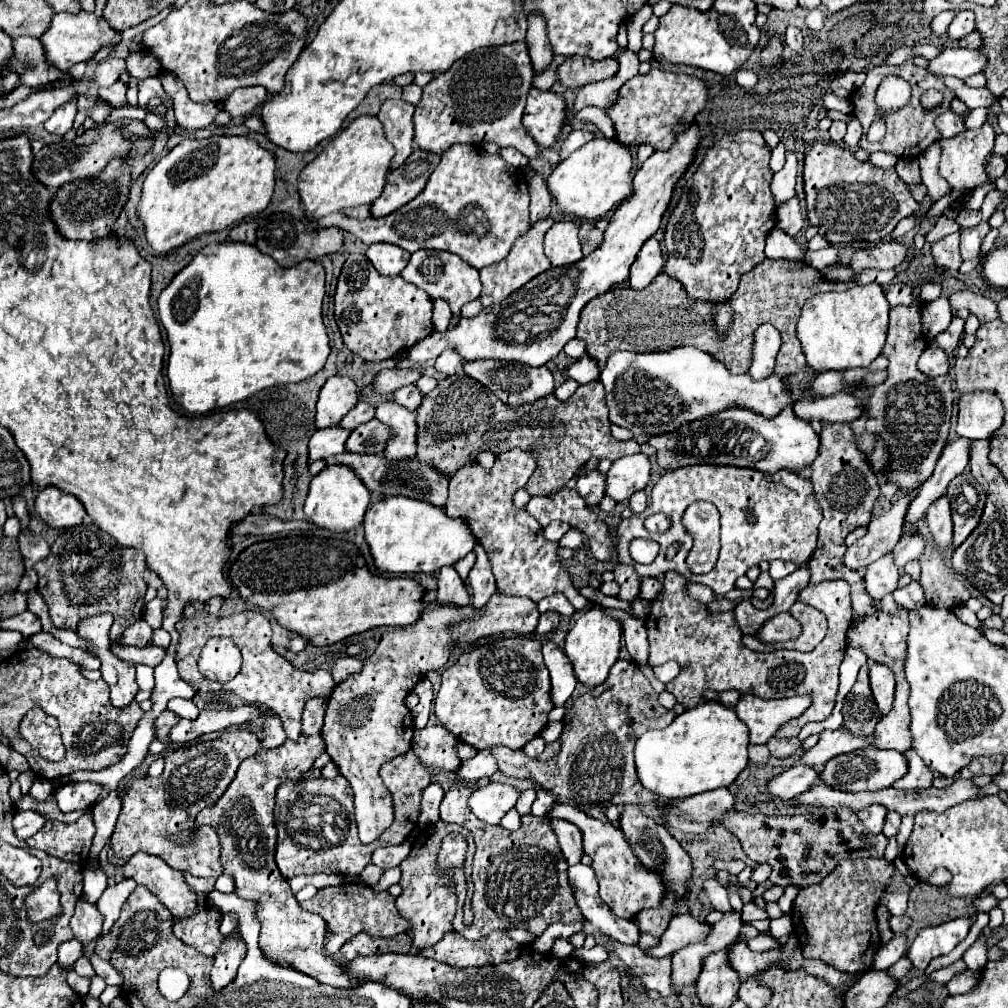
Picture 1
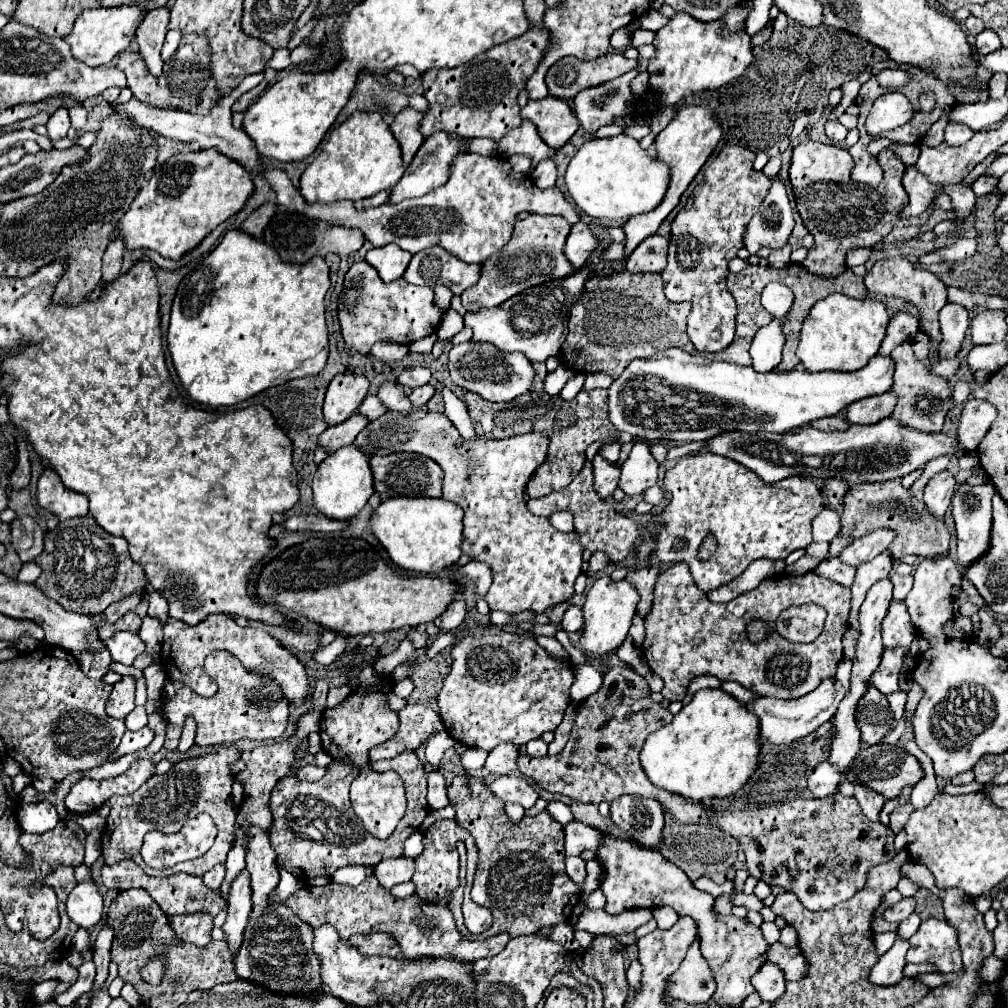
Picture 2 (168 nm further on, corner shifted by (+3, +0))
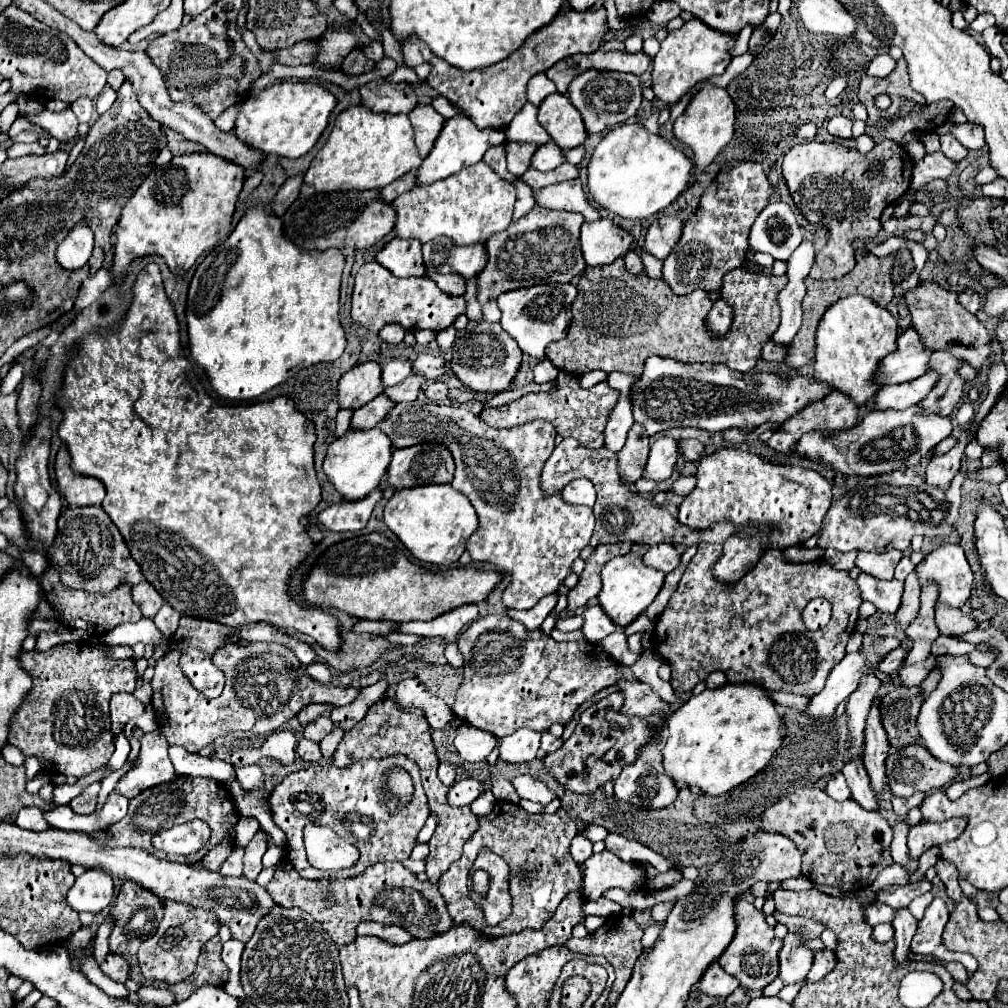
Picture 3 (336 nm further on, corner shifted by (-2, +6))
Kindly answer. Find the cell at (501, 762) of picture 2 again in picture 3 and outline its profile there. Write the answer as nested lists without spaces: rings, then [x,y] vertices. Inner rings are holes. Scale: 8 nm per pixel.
[[[521,728],[499,742],[499,752],[501,752],[499,758],[511,764],[531,762],[533,758],[537,758],[539,742],[541,742],[541,732]]]

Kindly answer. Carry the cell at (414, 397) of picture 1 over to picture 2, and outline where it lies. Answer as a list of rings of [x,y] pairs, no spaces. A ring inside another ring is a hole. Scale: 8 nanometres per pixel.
[[[424,384],[424,386],[420,386],[420,388],[412,388],[410,394],[408,394],[408,400],[410,400],[414,406],[424,406],[424,404],[432,398],[434,392],[436,392],[436,390],[434,390],[430,384]]]

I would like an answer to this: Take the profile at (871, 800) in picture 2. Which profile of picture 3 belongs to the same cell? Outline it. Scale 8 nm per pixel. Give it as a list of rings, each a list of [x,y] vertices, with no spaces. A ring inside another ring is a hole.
[[[881,696],[873,700],[873,706],[869,710],[869,718],[865,720],[865,768],[871,778],[871,786],[875,790],[875,796],[879,798],[885,786],[885,758],[889,752],[889,740],[887,732],[881,724],[881,712],[879,712]]]

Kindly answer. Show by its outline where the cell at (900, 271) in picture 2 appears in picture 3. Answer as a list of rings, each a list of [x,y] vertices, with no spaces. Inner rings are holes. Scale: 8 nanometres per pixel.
[[[921,282],[917,290],[905,292],[905,302],[911,306],[913,326],[923,336],[927,346],[931,346],[933,350],[947,350],[955,356],[961,356],[975,370],[989,366],[989,356],[993,354],[993,334],[989,334],[987,328],[957,302],[955,292],[943,290],[933,282]]]

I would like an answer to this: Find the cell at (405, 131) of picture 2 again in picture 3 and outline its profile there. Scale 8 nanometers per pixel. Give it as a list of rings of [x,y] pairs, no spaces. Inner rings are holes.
[[[419,104],[413,112],[409,112],[409,120],[415,128],[415,144],[419,148],[419,154],[421,158],[427,158],[437,136],[445,126],[445,118],[439,112],[435,112],[431,104]]]

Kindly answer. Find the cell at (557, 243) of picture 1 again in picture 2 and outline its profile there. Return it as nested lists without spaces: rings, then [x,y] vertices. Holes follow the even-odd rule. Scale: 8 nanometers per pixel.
[[[576,222],[572,224],[570,228],[570,234],[568,234],[568,240],[564,244],[564,256],[568,258],[568,262],[574,266],[574,268],[582,268],[590,254],[598,248],[596,244],[596,238],[592,236],[592,232],[588,230],[588,226],[584,222]]]

